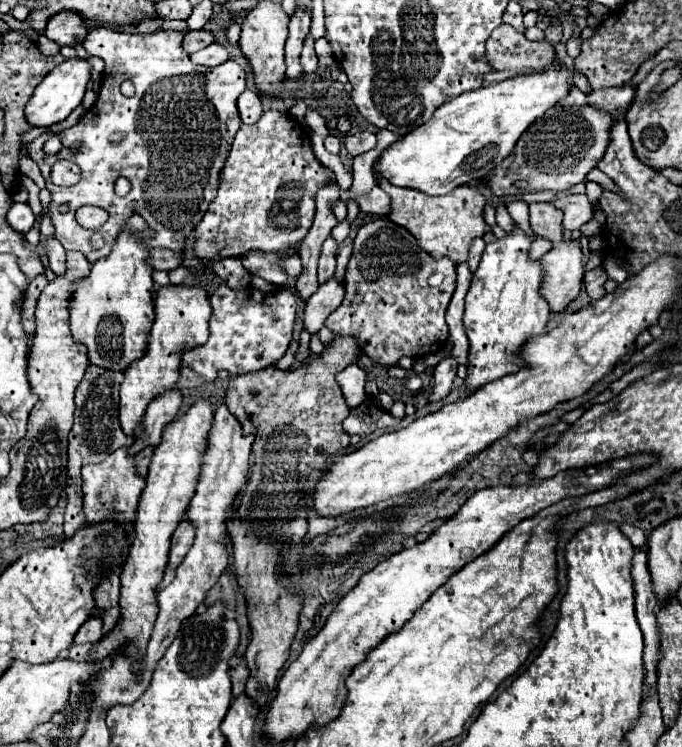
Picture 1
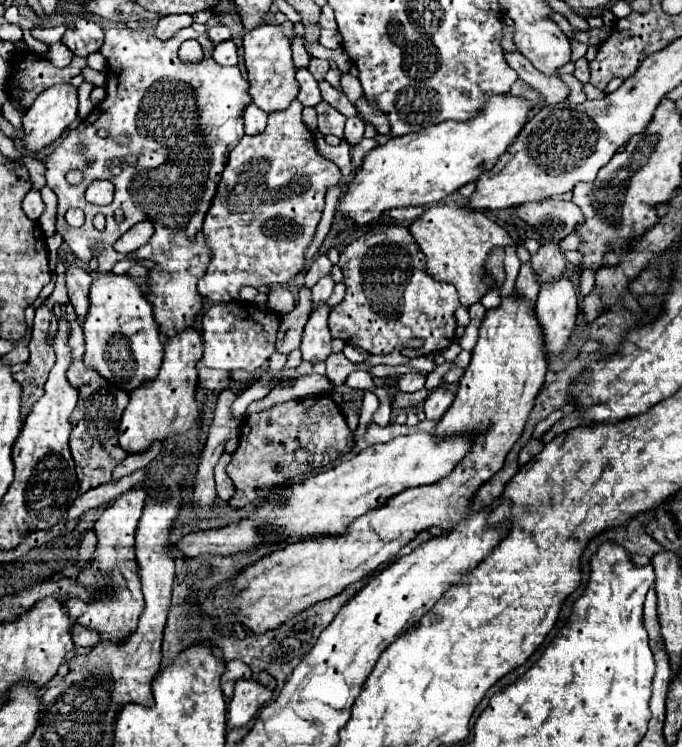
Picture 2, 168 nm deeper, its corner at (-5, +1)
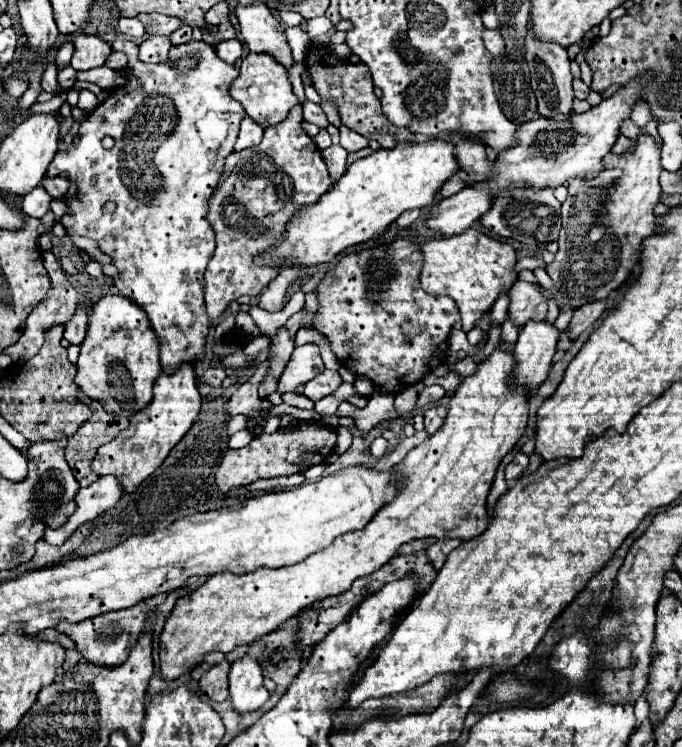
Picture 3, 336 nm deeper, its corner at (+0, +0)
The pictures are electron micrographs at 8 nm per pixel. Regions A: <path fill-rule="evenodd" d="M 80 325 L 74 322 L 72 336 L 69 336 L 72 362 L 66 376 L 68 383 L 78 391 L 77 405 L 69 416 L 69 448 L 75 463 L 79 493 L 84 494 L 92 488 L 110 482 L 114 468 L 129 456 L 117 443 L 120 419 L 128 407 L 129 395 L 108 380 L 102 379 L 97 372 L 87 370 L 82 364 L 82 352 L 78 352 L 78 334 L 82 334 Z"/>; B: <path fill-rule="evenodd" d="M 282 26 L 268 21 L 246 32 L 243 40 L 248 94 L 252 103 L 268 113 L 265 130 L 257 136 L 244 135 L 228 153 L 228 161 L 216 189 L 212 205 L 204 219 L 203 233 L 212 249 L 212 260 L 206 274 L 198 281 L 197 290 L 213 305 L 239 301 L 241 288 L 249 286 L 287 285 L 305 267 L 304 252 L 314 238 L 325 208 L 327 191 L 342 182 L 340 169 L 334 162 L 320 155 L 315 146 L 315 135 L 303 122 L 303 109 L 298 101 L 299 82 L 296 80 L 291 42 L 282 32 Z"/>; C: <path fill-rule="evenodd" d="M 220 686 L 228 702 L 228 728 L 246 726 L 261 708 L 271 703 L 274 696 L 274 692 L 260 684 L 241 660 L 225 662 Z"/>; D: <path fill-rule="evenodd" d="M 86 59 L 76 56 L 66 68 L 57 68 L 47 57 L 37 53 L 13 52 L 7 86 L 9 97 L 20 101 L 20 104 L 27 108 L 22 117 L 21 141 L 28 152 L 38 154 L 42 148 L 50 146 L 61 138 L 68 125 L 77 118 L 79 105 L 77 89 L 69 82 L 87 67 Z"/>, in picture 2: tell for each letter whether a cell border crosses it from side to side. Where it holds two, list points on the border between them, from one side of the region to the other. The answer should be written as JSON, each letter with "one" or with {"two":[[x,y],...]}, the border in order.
{"A":"one","B":{"two":[[296,99],[286,108],[273,111],[268,115]]},"C":{"two":[[252,677],[240,678],[233,685],[232,695],[228,701]]},"D":{"two":[[68,83],[63,82],[48,87],[31,103],[29,108]]}}

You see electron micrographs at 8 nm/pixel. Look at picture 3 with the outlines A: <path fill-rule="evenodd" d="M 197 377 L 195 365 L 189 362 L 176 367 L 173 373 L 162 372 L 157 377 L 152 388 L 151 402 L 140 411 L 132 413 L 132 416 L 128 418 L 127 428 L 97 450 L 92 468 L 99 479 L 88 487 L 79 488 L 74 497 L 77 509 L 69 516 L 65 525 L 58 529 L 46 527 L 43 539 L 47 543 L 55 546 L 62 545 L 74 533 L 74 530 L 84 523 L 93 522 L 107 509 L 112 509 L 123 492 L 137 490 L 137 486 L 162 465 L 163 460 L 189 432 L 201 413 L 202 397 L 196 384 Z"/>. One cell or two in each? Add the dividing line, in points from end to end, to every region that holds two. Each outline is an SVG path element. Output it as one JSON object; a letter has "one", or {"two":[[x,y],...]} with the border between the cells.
{"A":{"two":[[99,476],[110,473],[115,475],[124,491]]}}

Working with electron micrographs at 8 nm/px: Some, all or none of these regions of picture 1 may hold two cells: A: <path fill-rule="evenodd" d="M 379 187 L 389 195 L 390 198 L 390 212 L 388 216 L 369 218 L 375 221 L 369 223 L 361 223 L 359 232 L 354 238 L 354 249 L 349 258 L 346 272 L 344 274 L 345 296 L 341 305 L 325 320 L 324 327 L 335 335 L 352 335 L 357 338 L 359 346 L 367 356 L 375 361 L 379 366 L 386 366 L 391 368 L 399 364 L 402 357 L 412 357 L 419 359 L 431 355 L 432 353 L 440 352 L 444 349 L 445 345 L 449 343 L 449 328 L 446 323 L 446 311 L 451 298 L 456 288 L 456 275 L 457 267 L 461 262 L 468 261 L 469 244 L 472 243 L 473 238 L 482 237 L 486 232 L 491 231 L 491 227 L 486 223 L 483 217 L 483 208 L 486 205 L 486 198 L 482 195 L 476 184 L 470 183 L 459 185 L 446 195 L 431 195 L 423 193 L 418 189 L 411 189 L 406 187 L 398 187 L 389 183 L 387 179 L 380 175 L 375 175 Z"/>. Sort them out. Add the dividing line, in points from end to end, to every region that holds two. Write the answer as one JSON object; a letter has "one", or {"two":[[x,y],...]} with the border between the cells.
{"A":{"two":[[388,216],[390,220],[403,226],[424,250],[436,257],[448,256],[457,264]]}}

